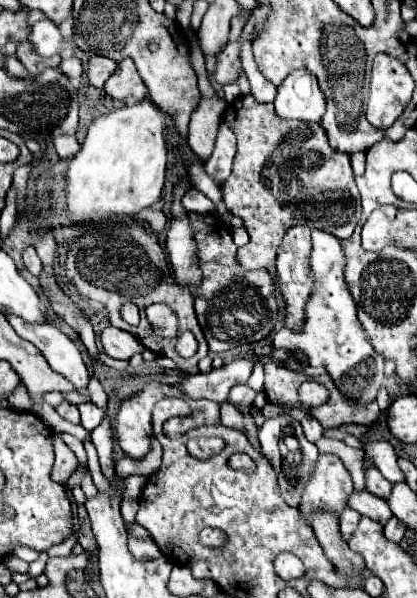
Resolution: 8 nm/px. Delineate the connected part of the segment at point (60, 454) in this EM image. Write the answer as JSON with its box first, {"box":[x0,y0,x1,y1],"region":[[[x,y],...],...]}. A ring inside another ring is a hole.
{"box":[52,433,76,485],"region":[[[54,433],[54,451],[56,451],[56,461],[52,469],[52,479],[66,485],[68,477],[76,471],[76,455],[66,447],[66,443],[60,437],[62,433]]]}

